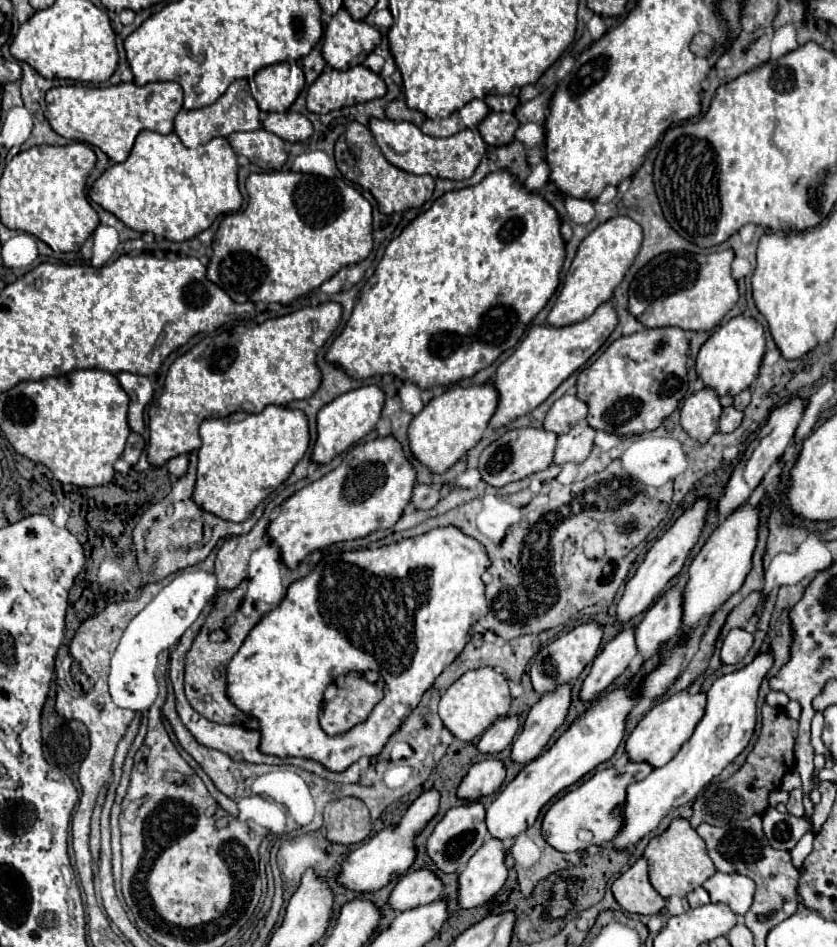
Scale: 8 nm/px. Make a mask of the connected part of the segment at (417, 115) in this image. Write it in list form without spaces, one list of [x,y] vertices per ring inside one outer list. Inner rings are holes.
[[[403,99],[391,101],[391,103],[387,105],[385,113],[387,113],[387,117],[389,117],[391,121],[409,121],[409,123],[415,123],[417,127],[421,127],[421,123],[425,121],[425,115],[423,115],[421,111],[409,109]]]

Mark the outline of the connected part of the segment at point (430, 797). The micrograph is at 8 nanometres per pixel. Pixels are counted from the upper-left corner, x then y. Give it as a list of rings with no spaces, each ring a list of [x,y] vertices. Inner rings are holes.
[[[435,789],[425,791],[407,809],[407,813],[403,815],[403,819],[401,819],[401,823],[397,827],[379,831],[375,837],[367,839],[365,843],[361,843],[357,849],[353,849],[349,853],[349,857],[341,865],[341,871],[337,875],[337,883],[343,885],[349,891],[355,891],[355,893],[371,893],[371,891],[377,891],[377,889],[385,887],[387,883],[395,881],[397,877],[405,875],[405,871],[415,861],[413,839],[427,825],[427,821],[437,813],[437,809],[439,809],[439,793]]]

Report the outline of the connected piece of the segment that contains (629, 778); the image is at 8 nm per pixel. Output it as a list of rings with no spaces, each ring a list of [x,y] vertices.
[[[627,763],[627,769],[601,769],[589,781],[565,793],[543,817],[543,839],[561,853],[583,851],[589,845],[603,845],[607,841],[613,841],[613,837],[621,829],[621,821],[613,815],[613,809],[625,803],[625,791],[629,783],[641,781],[641,769],[651,767],[647,763]]]

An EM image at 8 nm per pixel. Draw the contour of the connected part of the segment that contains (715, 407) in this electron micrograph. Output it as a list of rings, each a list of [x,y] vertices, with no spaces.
[[[705,387],[685,399],[681,407],[681,427],[699,443],[707,443],[707,439],[717,431],[719,415],[719,395]]]

